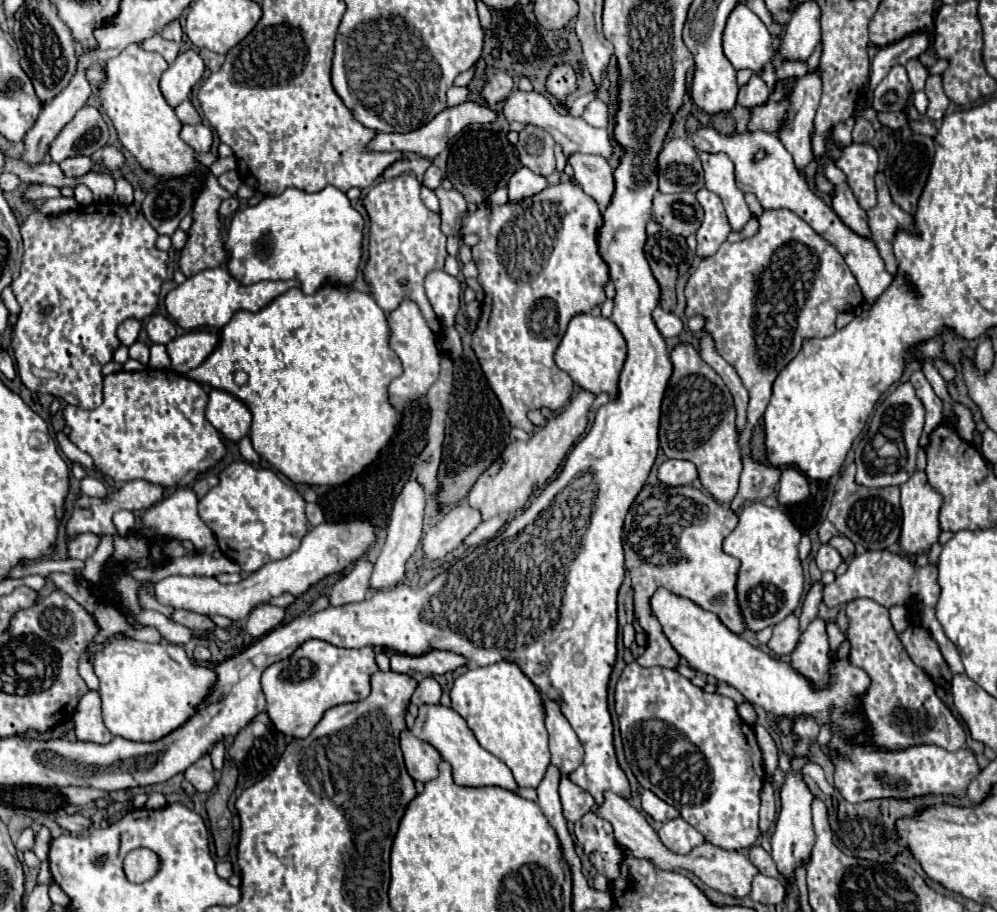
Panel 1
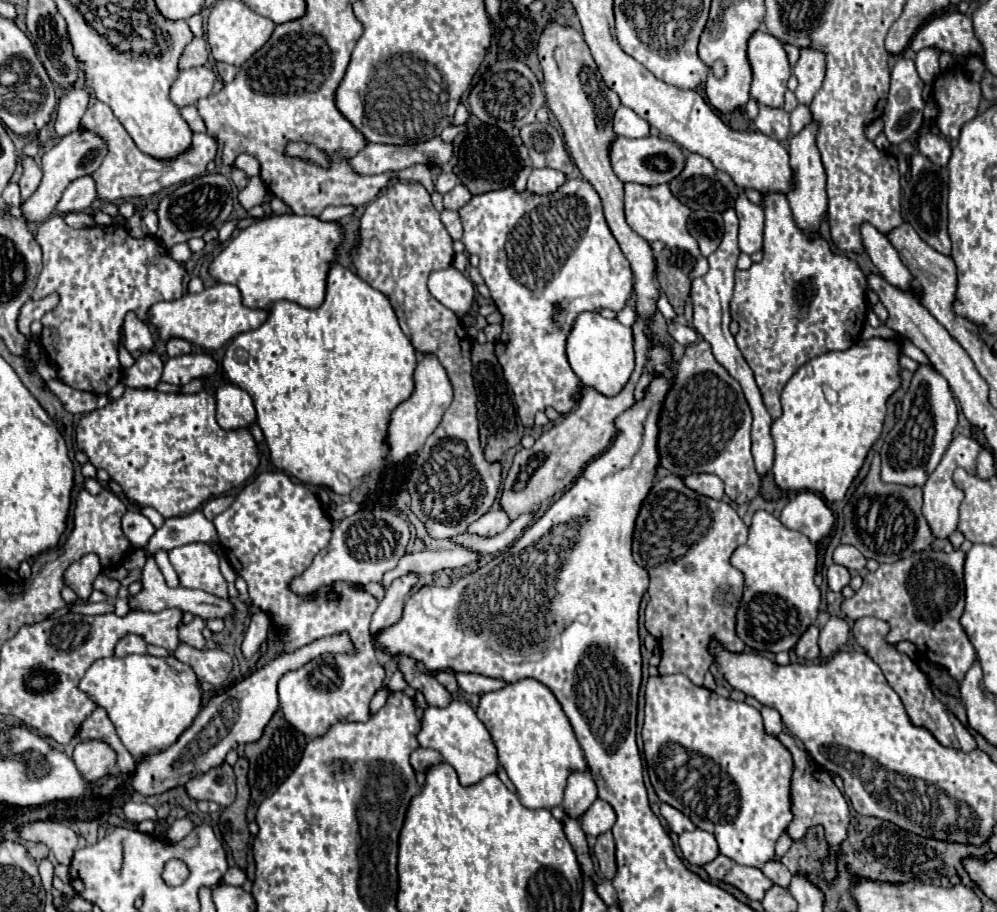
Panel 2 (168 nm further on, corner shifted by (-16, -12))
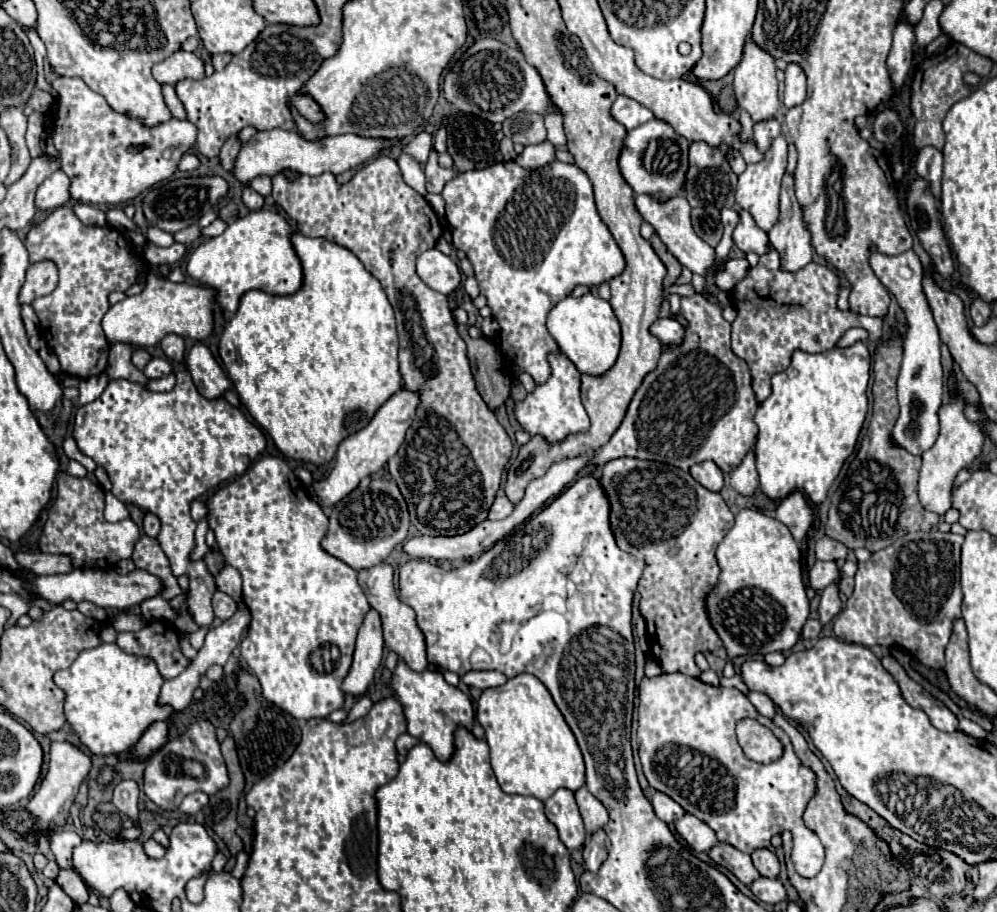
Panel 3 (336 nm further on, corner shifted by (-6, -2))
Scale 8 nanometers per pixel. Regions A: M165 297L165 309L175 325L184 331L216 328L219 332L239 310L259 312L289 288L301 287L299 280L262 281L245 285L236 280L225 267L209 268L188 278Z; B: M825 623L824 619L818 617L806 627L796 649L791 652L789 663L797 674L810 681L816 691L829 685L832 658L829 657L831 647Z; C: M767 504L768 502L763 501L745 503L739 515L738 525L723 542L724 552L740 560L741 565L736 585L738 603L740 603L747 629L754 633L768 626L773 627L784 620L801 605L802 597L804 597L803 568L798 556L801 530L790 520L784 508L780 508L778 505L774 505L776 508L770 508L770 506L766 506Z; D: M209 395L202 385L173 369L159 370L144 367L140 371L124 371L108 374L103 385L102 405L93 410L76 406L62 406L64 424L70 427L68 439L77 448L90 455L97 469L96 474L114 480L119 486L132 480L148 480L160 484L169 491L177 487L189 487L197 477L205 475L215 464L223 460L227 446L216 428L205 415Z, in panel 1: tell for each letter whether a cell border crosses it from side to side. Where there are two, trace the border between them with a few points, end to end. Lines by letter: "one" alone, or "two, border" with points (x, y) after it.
A: one
B: one
C: one
D: one

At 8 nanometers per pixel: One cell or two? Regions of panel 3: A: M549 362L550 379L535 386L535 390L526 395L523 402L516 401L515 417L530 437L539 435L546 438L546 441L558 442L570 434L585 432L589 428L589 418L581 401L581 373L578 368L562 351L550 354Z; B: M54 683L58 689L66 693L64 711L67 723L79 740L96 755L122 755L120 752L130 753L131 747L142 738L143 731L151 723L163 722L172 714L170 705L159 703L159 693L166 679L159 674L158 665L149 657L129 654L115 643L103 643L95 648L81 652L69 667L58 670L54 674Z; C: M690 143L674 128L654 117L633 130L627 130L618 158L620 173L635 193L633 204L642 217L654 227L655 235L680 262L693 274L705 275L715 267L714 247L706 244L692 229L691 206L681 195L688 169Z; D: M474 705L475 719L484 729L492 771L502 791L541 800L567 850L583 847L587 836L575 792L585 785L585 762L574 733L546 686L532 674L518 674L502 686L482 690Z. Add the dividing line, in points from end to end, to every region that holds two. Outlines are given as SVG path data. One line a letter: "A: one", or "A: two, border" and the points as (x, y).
A: one
B: one
C: two, border (635, 194), (645, 192), (661, 200), (676, 194), (680, 195)
D: two, border (574, 793), (571, 789), (560, 787), (543, 802)

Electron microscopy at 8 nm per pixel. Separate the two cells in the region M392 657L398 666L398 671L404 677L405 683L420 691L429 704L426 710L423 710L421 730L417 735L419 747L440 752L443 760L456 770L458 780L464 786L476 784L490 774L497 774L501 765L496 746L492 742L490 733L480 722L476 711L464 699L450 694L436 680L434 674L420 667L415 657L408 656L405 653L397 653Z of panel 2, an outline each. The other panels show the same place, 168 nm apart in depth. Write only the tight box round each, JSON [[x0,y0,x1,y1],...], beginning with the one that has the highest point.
[[393,653,454,708],[417,696,501,786]]

